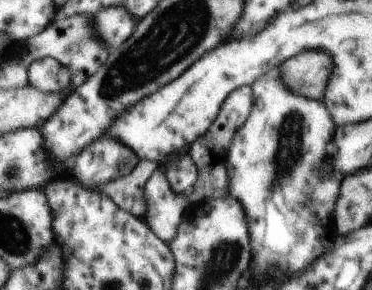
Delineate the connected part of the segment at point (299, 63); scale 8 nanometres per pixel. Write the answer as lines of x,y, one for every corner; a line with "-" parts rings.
303,52
301,56
295,55
293,60
289,60
289,64
282,64
281,68
282,77
288,84
288,88
295,94
300,94
309,99
323,101
325,98
325,91
328,88
329,79
332,78
331,74
331,58
323,52

